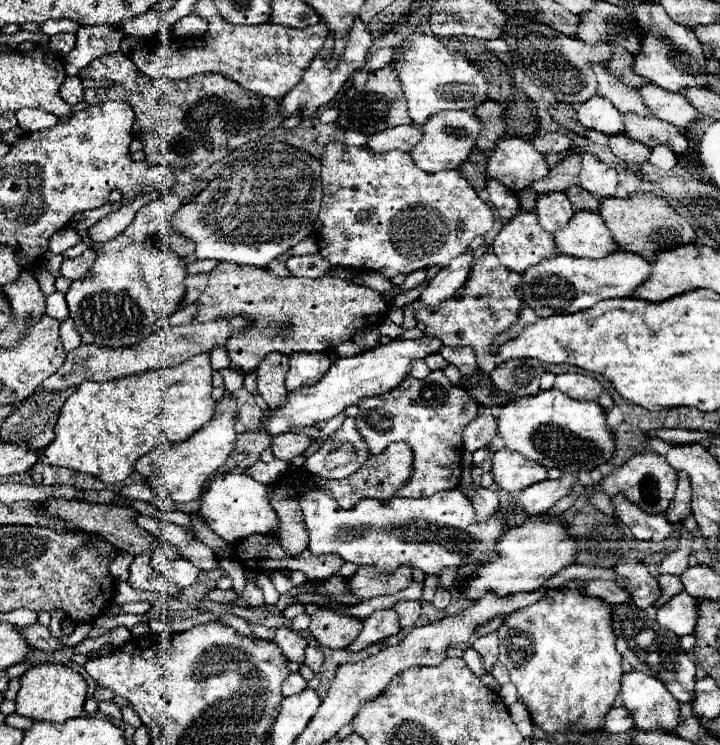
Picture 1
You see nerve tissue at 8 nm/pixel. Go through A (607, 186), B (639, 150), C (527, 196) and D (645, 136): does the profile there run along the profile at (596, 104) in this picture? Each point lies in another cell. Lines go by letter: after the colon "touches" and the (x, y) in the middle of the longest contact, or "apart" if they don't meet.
A: apart
B: touches (615, 134)
C: apart
D: touches (623, 123)

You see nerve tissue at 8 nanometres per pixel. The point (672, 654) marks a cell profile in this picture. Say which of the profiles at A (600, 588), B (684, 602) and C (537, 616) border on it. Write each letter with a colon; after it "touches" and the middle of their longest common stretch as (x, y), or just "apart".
A: touches (623, 603)
B: touches (666, 629)
C: touches (615, 634)

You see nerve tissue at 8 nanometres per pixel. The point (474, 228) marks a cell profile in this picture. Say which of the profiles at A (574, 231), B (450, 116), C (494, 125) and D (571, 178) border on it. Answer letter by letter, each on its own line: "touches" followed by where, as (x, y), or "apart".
A: apart
B: touches (428, 171)
C: apart
D: apart

